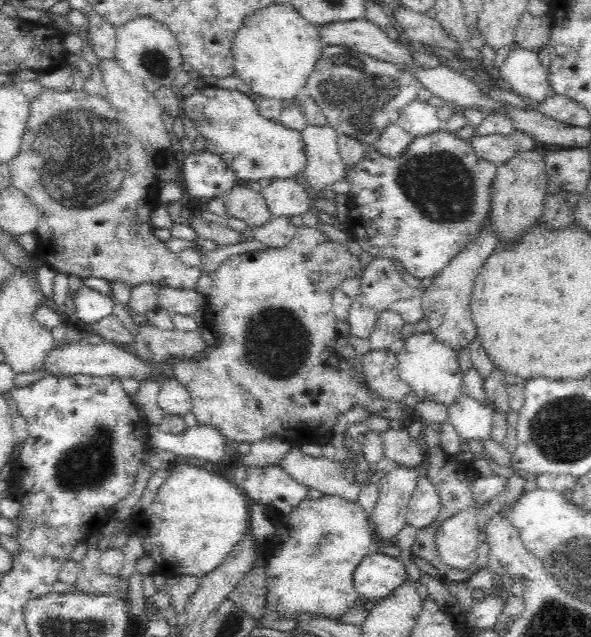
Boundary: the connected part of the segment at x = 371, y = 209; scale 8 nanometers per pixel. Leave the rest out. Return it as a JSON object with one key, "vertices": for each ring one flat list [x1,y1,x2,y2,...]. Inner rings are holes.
{"vertices":[[443,127,428,136,414,138,396,158,382,155,375,144,370,144,358,164,345,167,345,178,350,180,347,226,351,229,352,238,372,256,398,260,410,276,420,280,433,279,479,235,481,222,490,212,490,188,497,166,480,158,470,143]]}

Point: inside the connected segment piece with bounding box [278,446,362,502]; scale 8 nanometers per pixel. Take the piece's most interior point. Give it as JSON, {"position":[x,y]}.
{"position":[337,478]}

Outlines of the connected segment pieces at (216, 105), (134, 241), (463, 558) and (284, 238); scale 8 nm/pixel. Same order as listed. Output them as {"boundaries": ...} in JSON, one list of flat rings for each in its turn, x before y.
{"boundaries":[[[204,86,194,94,184,97,179,95,174,88,160,87,154,95,170,124,179,122,182,117,189,118,196,125,200,136,206,141,207,151,219,156,239,179,250,182,256,182,262,178,286,179,294,177,306,166,306,149,304,149,301,132,286,128,278,120,262,117,257,109,258,102,252,101,241,91]],[[73,88,58,92,52,89,42,89,40,95,29,101,30,112,26,121,26,130,23,134,22,145,16,156,10,160,9,173,11,174,11,184,24,193,24,196,36,205,39,212,39,219,34,234,37,237,37,248,35,255,43,264,48,265,55,272,63,272,67,275,76,275,83,278,102,278,109,283,123,282,131,289,139,284,152,283,162,285,171,289,194,289,195,284,203,272,200,268,190,268,186,266,176,253,172,253,166,243,157,239,153,235,152,212,158,206,157,190,158,182,152,171,148,168,147,152,136,136,129,131,128,124,121,122,116,109,108,102,108,99,98,95,90,95,84,91,75,91]],[[478,507,456,513,454,517,447,518,440,524,435,534,437,554,450,568,466,570,478,558,478,546,482,537,482,524,477,516]],[[276,216,262,226,250,230,250,237,259,240,263,246,270,248,282,248,286,246,294,236,297,227,292,225,286,216]]]}

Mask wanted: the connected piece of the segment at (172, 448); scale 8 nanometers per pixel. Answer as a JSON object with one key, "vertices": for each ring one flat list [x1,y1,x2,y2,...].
{"vertices":[[159,425,146,427,147,446,151,450,164,450,178,458,191,456,222,466,227,462,224,452,224,435,212,425,195,425,186,428,182,434,162,431]]}

